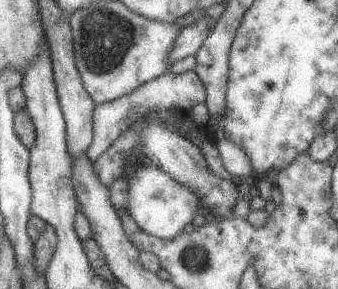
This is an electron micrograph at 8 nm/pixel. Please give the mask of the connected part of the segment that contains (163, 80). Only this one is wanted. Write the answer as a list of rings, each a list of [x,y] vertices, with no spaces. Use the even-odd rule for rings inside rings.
[[[185,71],[179,74],[165,72],[132,90],[129,94],[95,105],[92,112],[91,144],[85,151],[89,164],[92,164],[102,152],[105,152],[140,115],[148,111],[168,111],[169,109],[187,112],[192,104],[199,101],[204,101],[203,83],[195,72]]]

